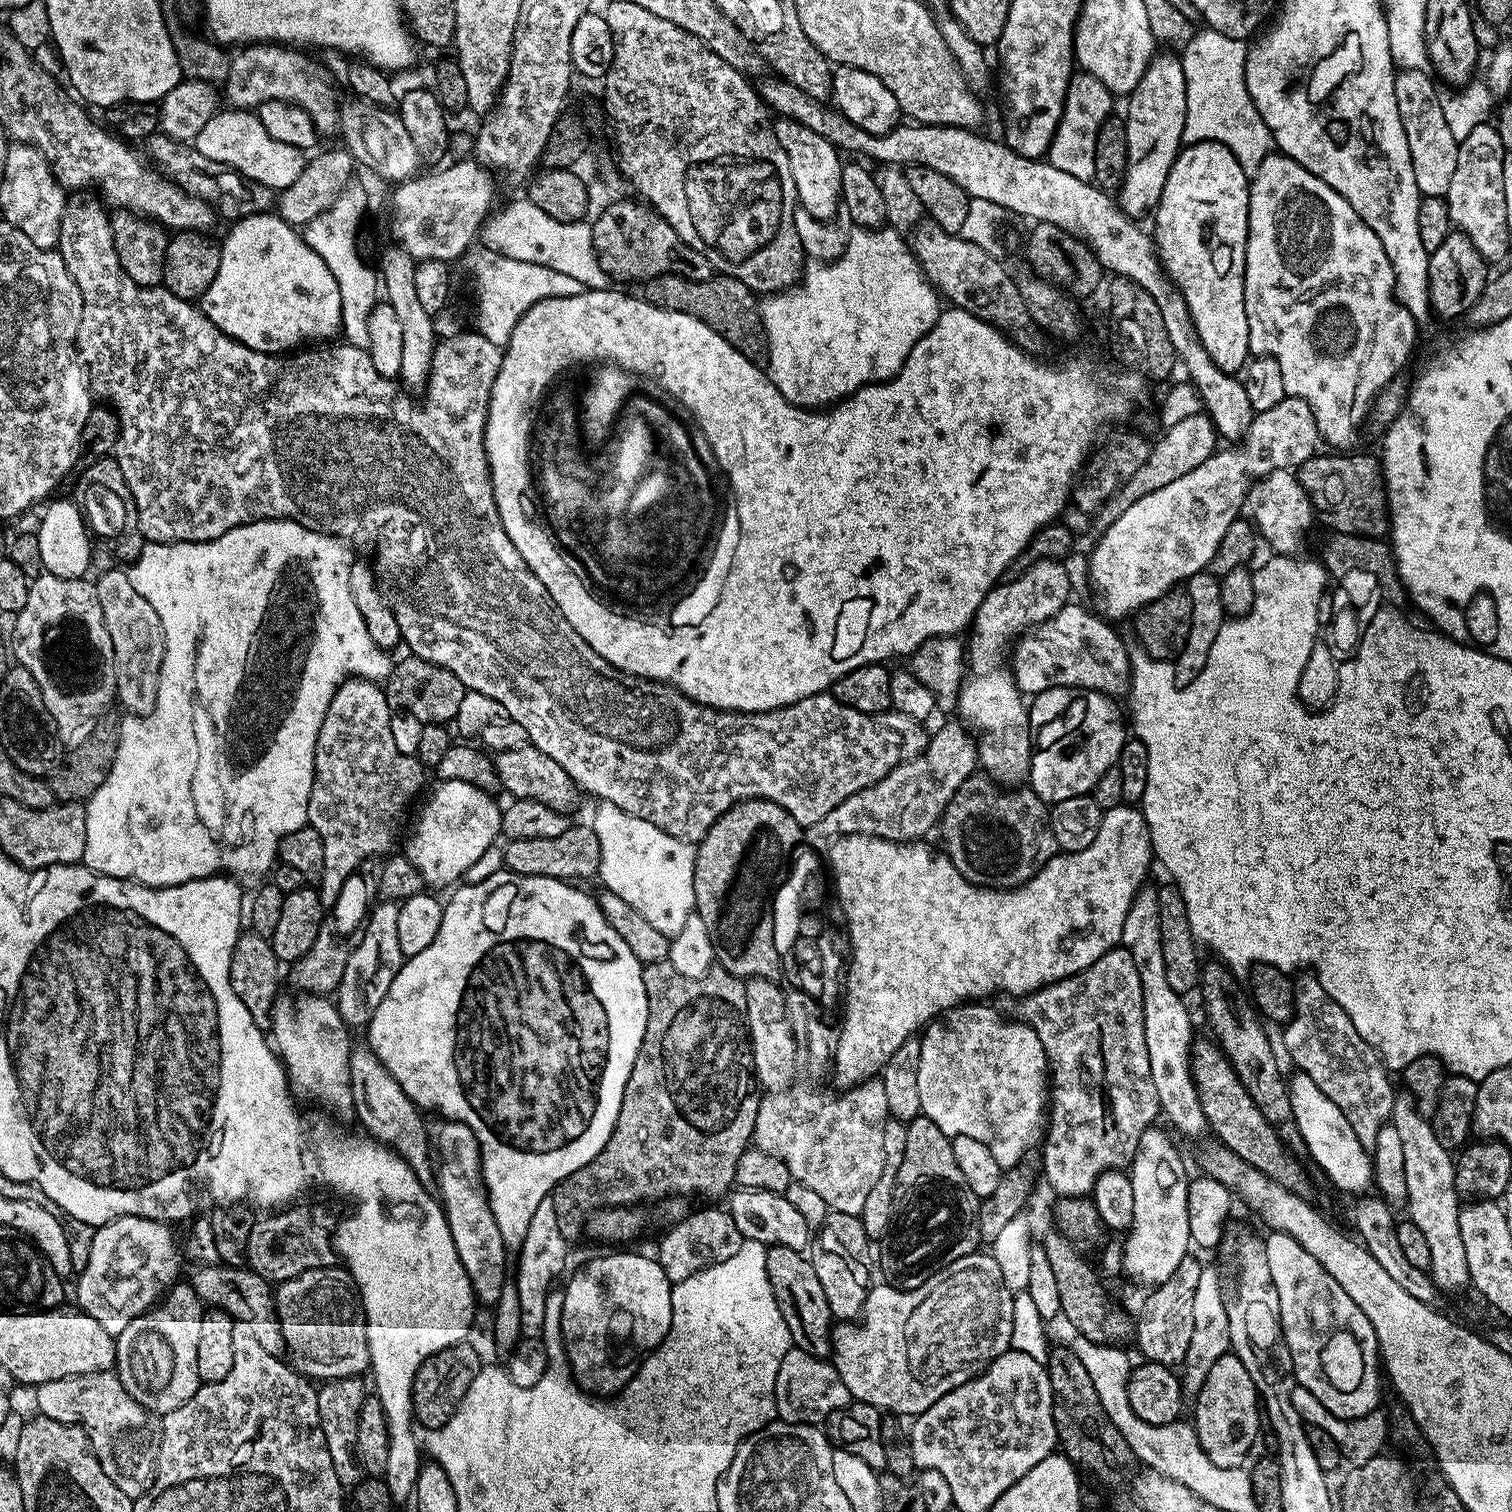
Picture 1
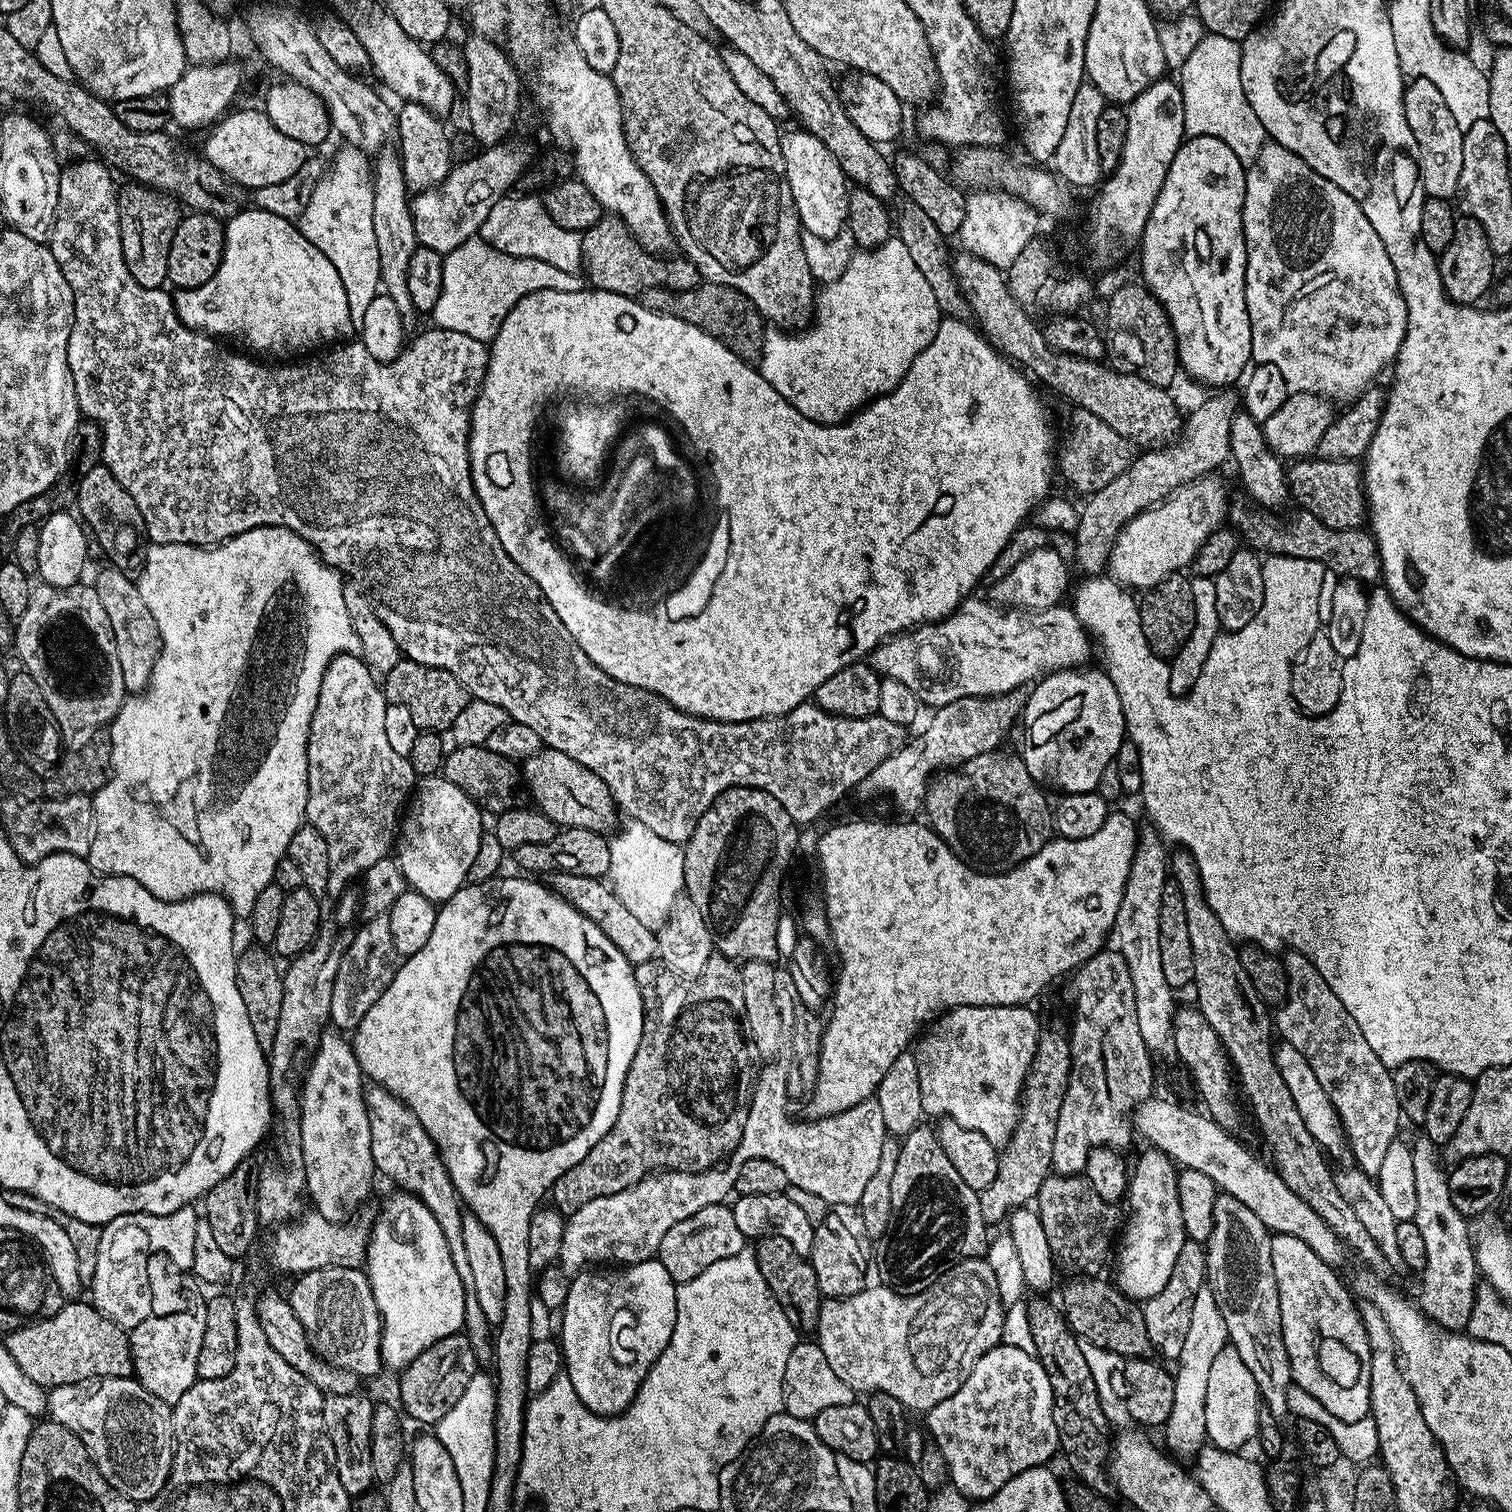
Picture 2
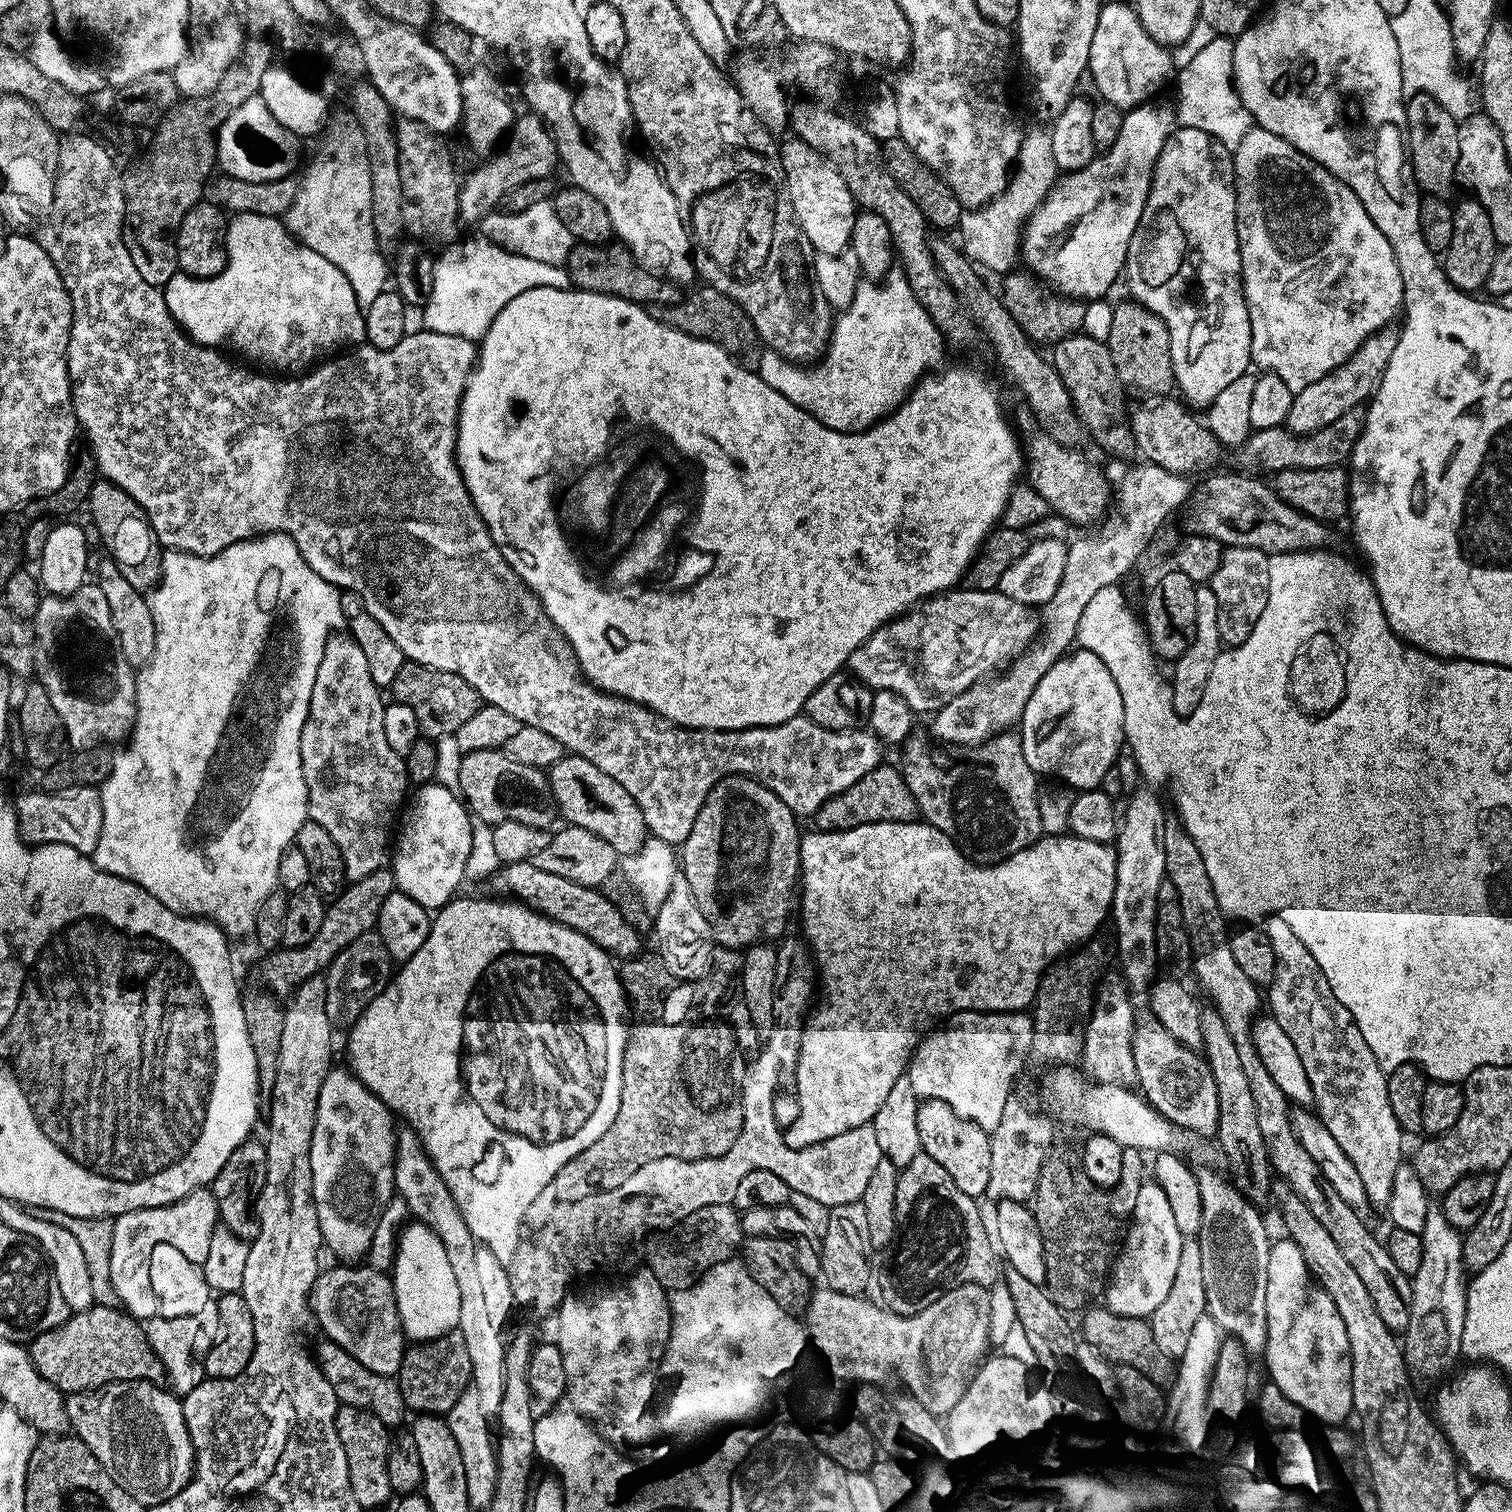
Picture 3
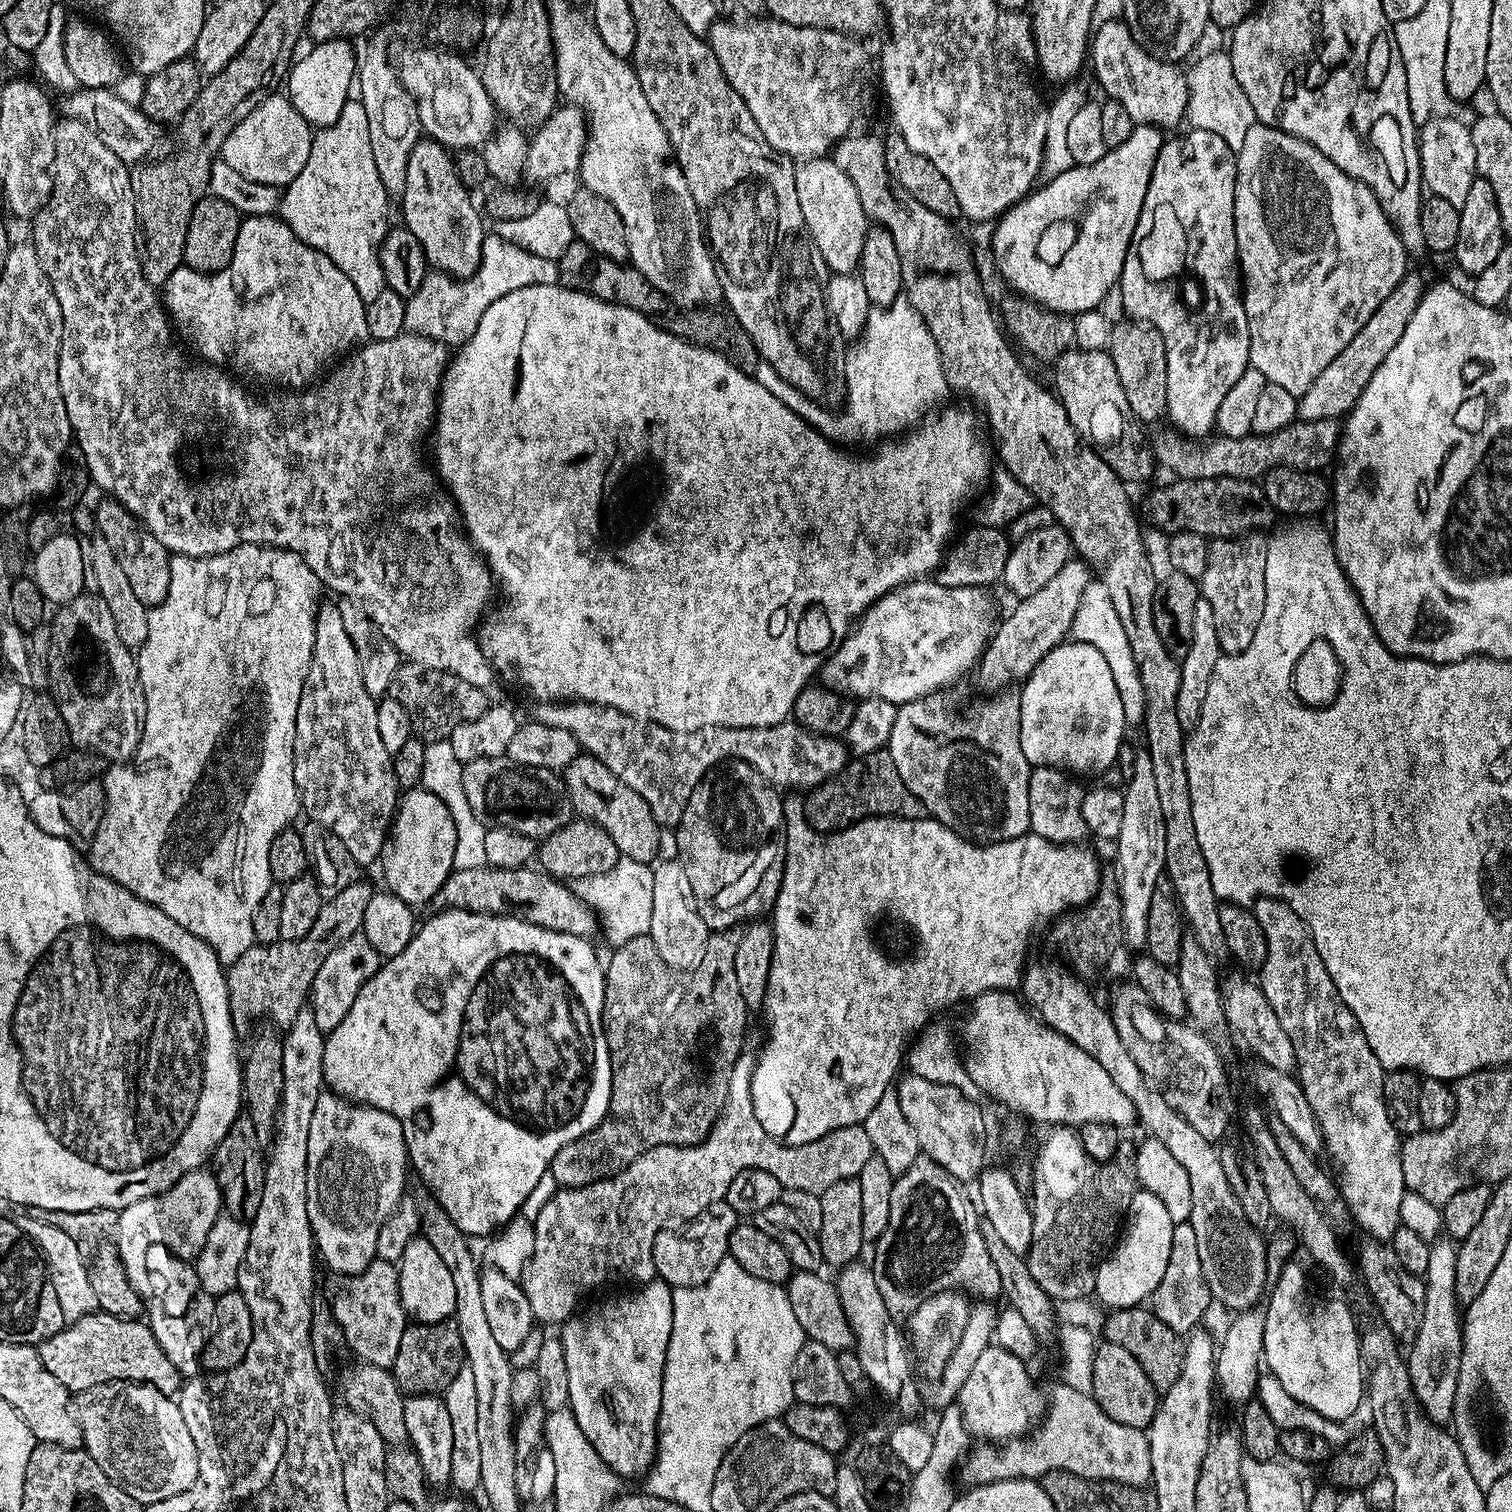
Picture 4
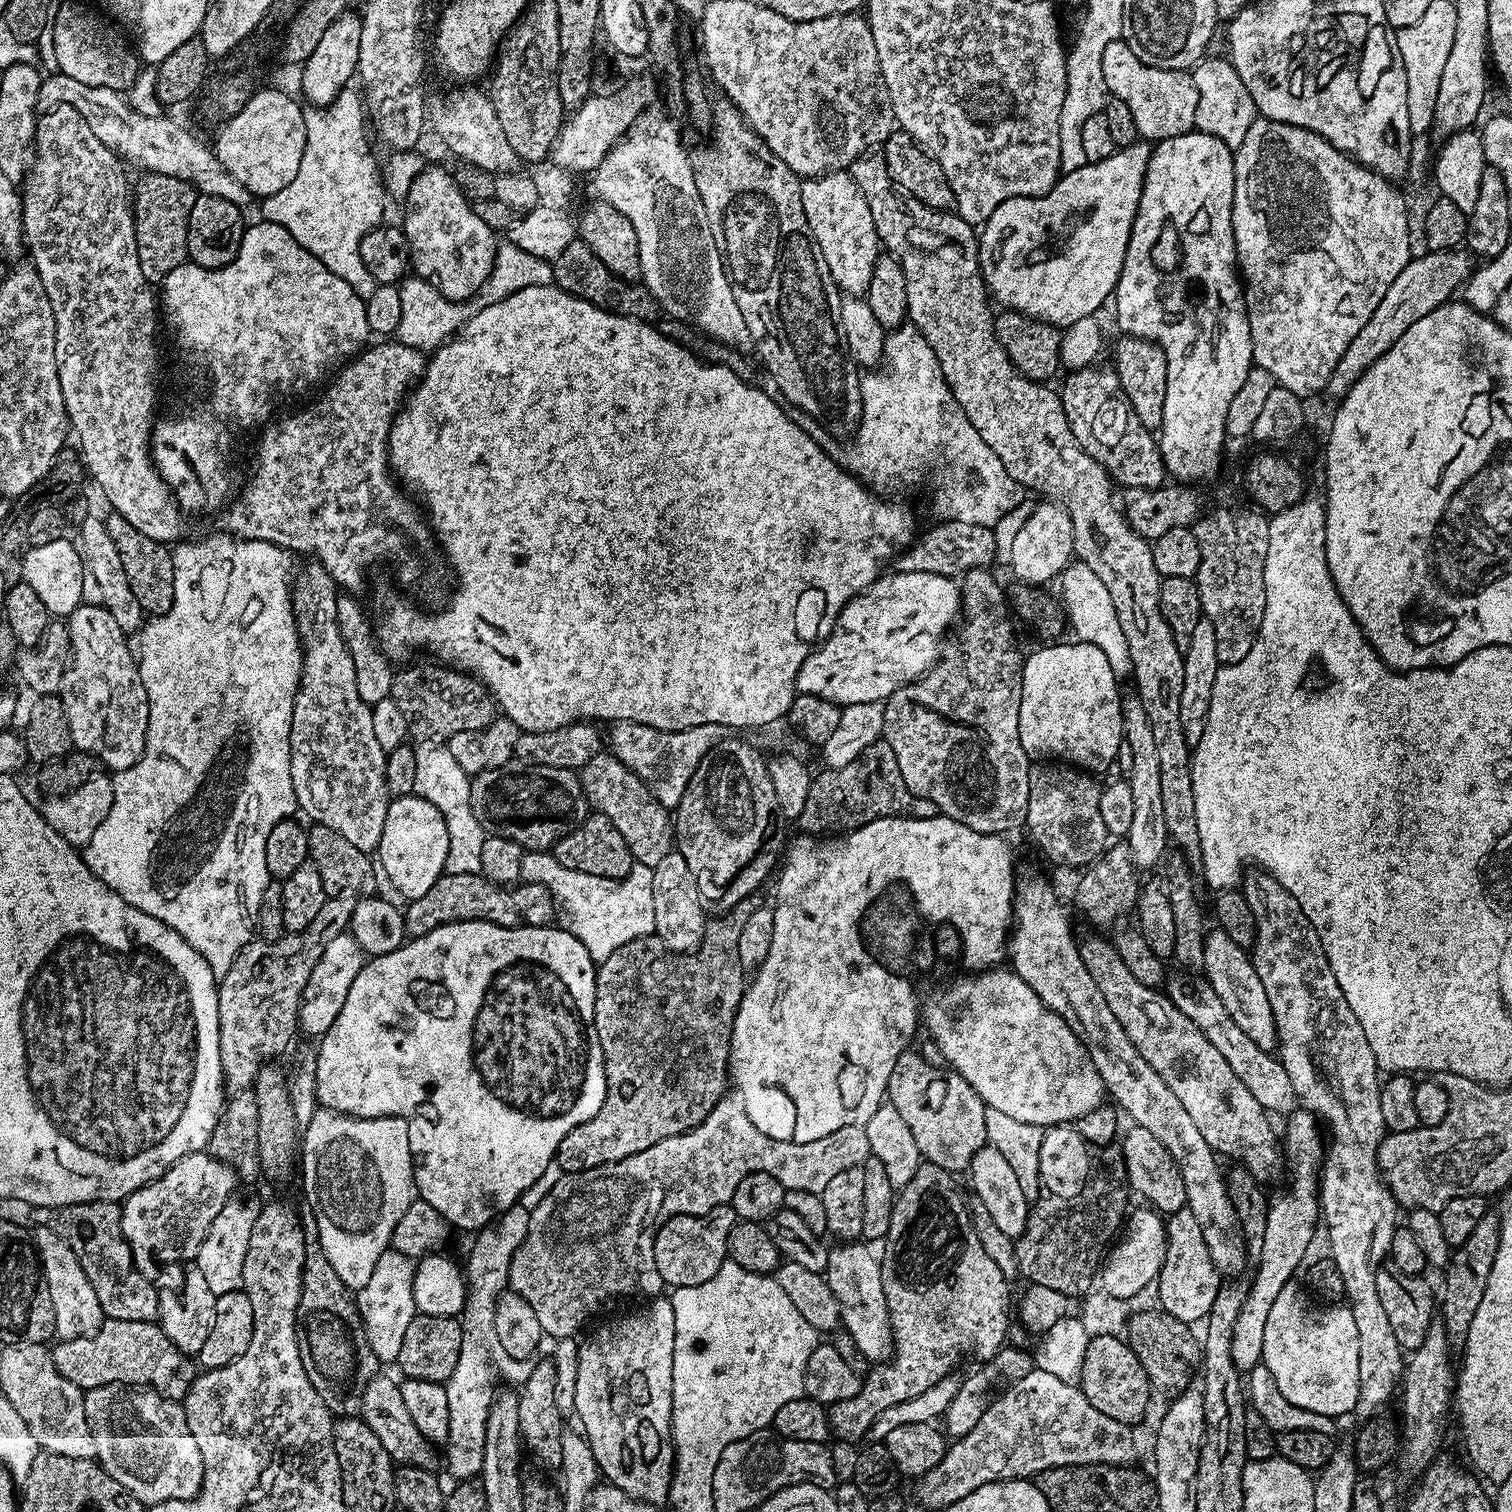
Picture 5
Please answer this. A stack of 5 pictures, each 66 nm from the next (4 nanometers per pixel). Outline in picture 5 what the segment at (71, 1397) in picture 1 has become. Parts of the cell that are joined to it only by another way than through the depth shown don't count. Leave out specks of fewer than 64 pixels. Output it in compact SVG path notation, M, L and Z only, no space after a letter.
M107 1384L87 1389L84 1405L88 1425L94 1434L95 1459L106 1470L106 1474L110 1474L114 1482L122 1482L122 1486L126 1486L126 1490L130 1490L138 1502L151 1506L171 1500L193 1500L200 1493L204 1481L202 1450L198 1450L198 1442L194 1439L194 1434L190 1434L184 1409L177 1401L136 1386Z

